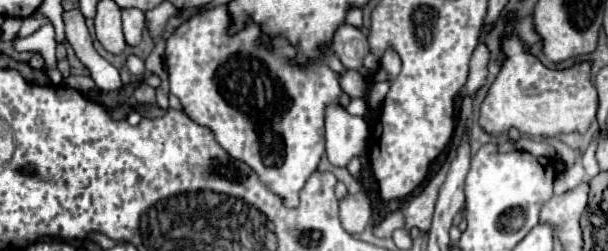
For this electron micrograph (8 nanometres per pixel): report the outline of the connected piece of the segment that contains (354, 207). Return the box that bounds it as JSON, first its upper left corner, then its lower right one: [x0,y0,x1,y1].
[339,192,371,234]

